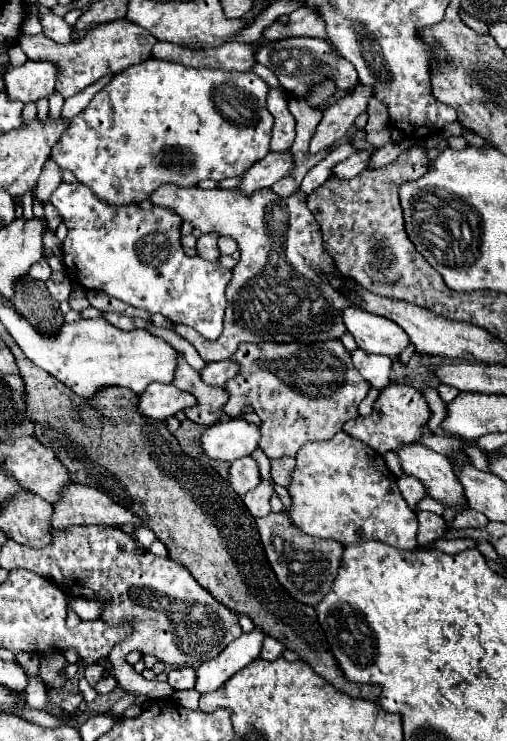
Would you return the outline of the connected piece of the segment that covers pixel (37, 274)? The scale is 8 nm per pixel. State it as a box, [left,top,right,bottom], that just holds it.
[29,258,51,282]

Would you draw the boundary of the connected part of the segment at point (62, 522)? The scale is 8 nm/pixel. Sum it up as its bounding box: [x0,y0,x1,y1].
[51,484,141,528]

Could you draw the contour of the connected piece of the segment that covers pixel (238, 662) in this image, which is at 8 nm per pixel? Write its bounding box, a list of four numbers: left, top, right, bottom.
[195,628,265,694]

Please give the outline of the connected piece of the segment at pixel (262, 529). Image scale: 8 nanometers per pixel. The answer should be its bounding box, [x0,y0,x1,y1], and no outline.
[257,512,343,606]

